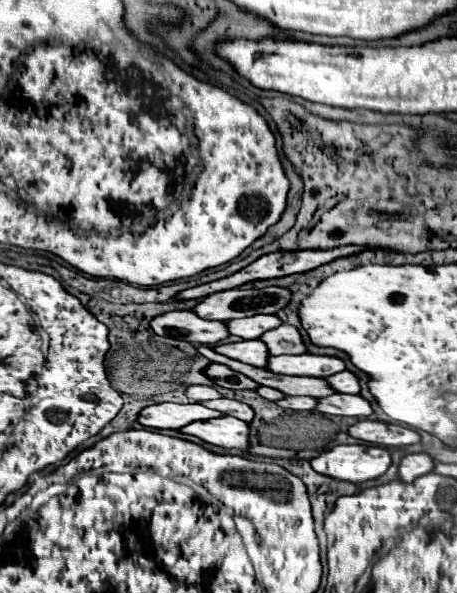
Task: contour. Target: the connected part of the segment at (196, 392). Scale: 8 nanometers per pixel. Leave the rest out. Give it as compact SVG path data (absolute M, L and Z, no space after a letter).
M191 385L191 387L187 387L185 395L187 395L193 403L201 403L201 401L207 401L207 399L221 397L215 387L205 387L205 385Z

